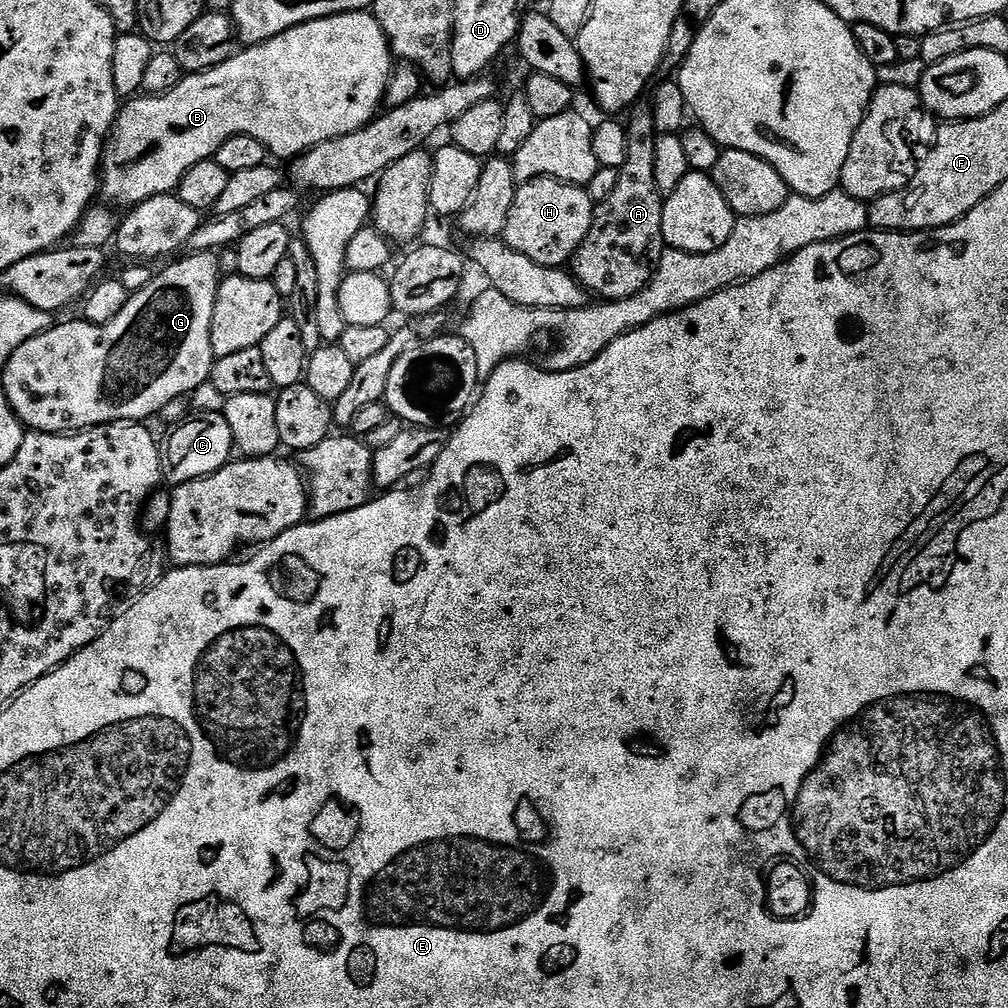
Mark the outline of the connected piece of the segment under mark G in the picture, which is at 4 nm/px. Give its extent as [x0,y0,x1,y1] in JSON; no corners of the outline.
[2,252,222,434]

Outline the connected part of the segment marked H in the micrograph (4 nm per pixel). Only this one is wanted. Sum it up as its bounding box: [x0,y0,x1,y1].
[502,176,594,268]

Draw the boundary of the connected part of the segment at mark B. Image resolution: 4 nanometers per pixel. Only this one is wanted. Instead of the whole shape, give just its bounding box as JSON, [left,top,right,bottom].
[98,10,394,210]

